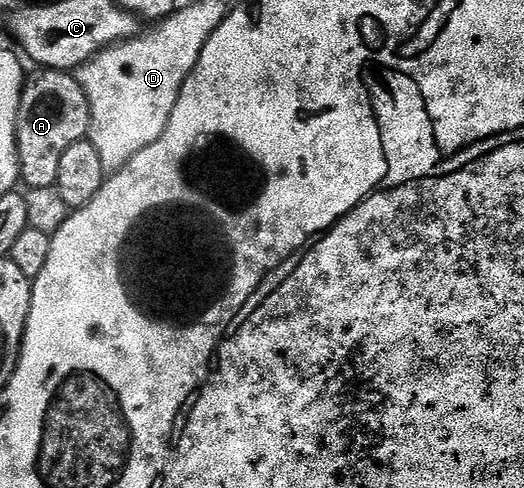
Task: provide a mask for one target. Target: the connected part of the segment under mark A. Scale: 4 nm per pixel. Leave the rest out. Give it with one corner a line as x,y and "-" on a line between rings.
40,70
37,73
37,76
27,77
18,106
18,122
16,123
20,180
25,189
53,187
58,178
58,166
62,163
62,154
66,154
66,149
74,146
74,142
85,139
90,126
88,99
75,75
64,70

